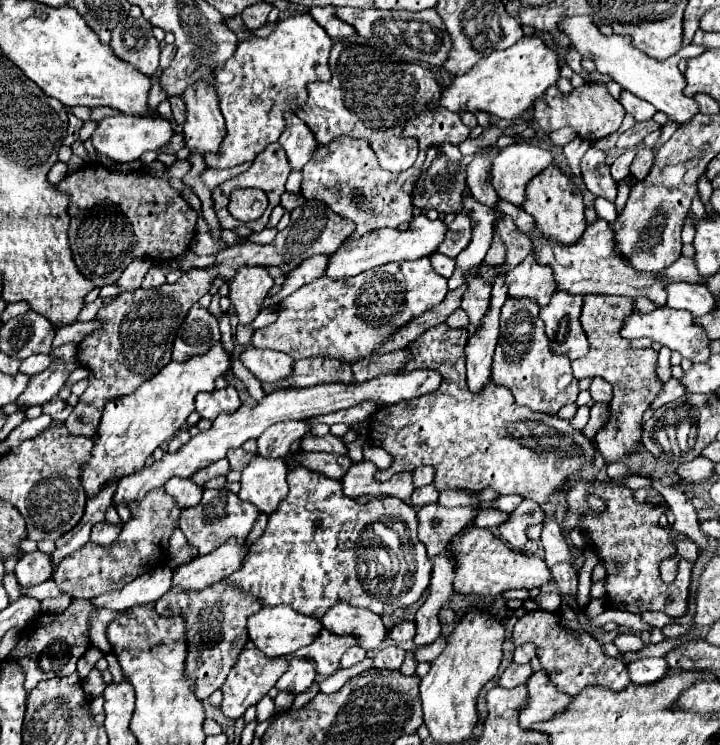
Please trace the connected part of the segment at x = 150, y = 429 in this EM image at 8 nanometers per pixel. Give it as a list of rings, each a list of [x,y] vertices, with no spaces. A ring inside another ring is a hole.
[[[215,344],[207,354],[191,358],[187,362],[169,362],[159,374],[155,374],[151,380],[143,382],[135,392],[119,396],[111,402],[105,404],[103,414],[101,414],[101,422],[97,426],[97,434],[93,436],[93,450],[91,450],[91,458],[87,462],[81,464],[81,486],[87,494],[87,498],[95,498],[107,484],[117,482],[119,478],[139,470],[145,466],[145,460],[153,454],[153,450],[157,446],[161,446],[163,442],[171,440],[177,430],[185,424],[187,416],[195,410],[195,396],[199,392],[213,392],[215,386],[215,378],[225,374],[229,368],[229,356],[223,350],[221,344]]]

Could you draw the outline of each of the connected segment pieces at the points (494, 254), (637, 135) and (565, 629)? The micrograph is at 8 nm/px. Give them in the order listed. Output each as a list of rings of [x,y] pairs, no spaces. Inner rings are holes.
[[[493,232],[493,242],[491,242],[491,248],[487,250],[483,262],[485,262],[487,266],[493,266],[493,268],[495,268],[495,266],[503,266],[503,264],[505,264],[505,254],[507,254],[507,250],[505,250],[503,240],[499,238],[497,232]]]
[[[649,120],[649,122],[635,122],[629,130],[625,130],[625,132],[619,136],[619,140],[617,140],[615,146],[617,146],[619,150],[635,148],[635,146],[641,144],[643,138],[645,138],[649,132],[653,132],[653,130],[659,130],[659,126],[657,126],[653,120]]]
[[[535,610],[519,618],[513,628],[513,644],[521,646],[531,642],[537,646],[537,658],[547,672],[553,686],[567,696],[577,696],[585,686],[605,686],[613,692],[621,692],[629,686],[627,666],[603,652],[603,644],[589,636],[579,620],[567,620],[561,612]]]

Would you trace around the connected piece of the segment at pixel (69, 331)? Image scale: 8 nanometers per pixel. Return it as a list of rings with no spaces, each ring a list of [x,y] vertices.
[[[93,318],[93,320],[89,320],[89,322],[75,322],[75,324],[63,326],[63,328],[57,330],[53,344],[55,344],[55,346],[61,346],[61,344],[65,344],[65,342],[79,342],[79,340],[83,340],[87,334],[91,334],[95,328],[99,328],[97,318]]]

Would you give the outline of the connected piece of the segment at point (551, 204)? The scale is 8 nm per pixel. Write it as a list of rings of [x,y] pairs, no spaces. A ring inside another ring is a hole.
[[[555,164],[547,166],[543,172],[531,178],[531,182],[527,182],[525,192],[527,196],[521,208],[535,218],[535,224],[537,224],[535,228],[539,228],[543,236],[551,236],[553,240],[563,240],[563,244],[573,244],[575,240],[579,240],[585,228],[583,198],[577,186],[565,174],[561,174],[561,170]]]

